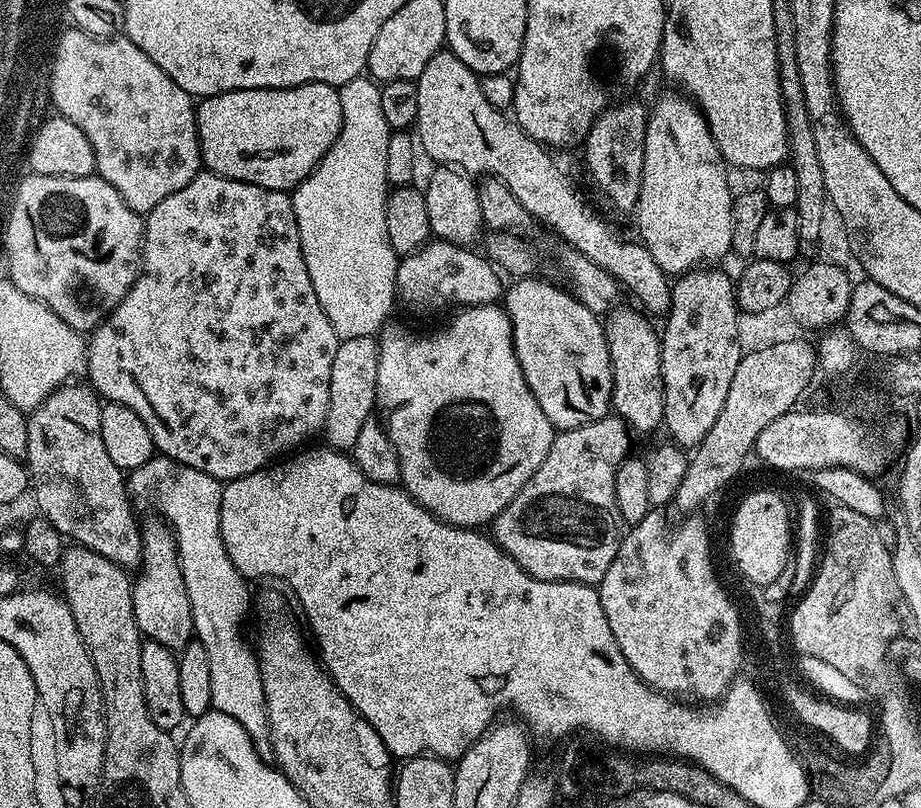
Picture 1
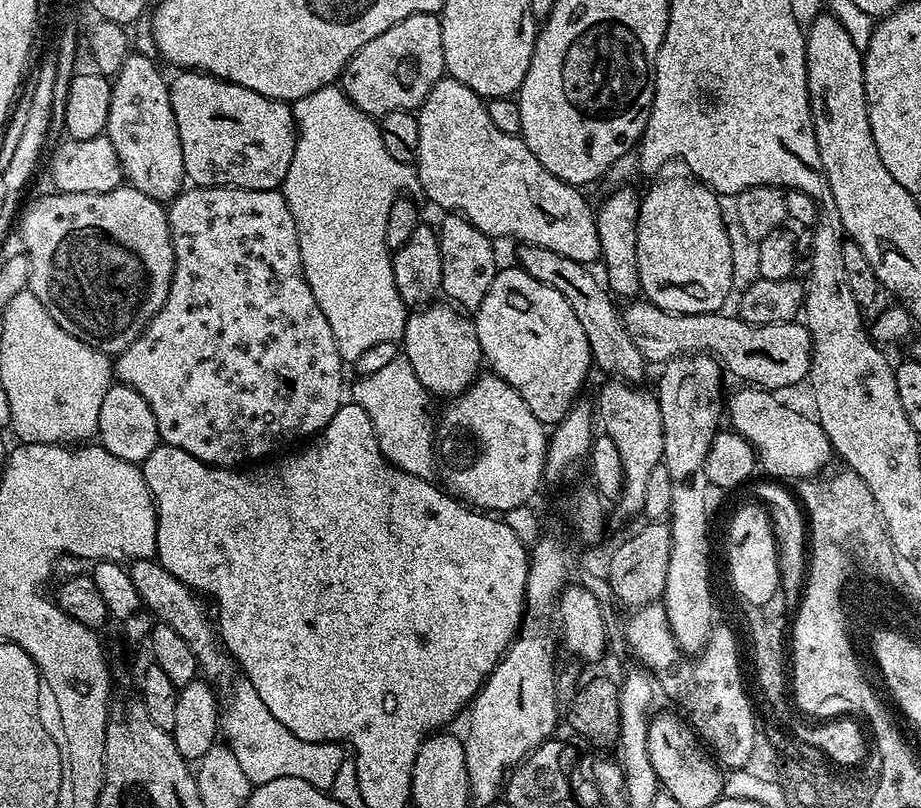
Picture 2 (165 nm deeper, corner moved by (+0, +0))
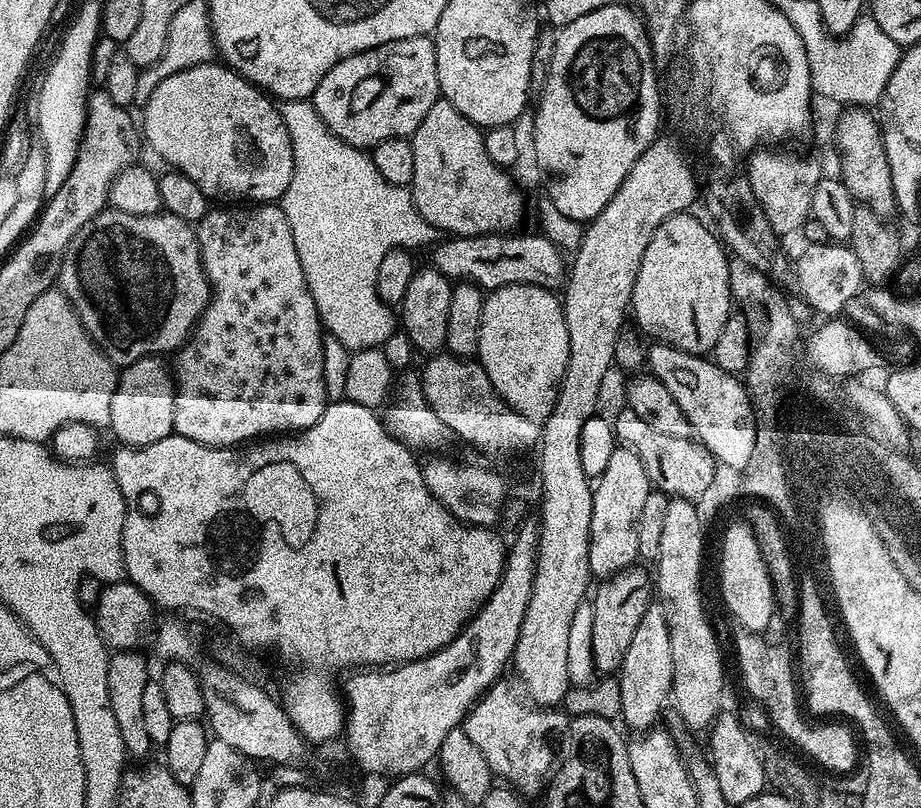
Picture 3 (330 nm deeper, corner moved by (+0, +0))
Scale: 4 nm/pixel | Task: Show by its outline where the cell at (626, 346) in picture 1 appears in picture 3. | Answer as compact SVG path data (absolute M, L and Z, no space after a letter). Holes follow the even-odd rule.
M616 447L614 454L610 454L606 470L595 481L592 490L590 570L593 577L619 576L637 563L640 554L638 518L642 518L642 505L646 503L646 494L650 491L653 487L648 480L646 466L642 466L642 458L628 448Z

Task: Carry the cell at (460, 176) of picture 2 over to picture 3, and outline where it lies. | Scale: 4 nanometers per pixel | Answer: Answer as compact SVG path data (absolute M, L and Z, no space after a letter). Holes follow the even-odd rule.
M443 98L434 102L422 118L422 126L412 137L414 150L414 178L410 191L422 218L430 222L441 233L457 236L490 236L493 234L508 234L524 220L524 196L520 188L511 180L509 173L494 162L490 162L490 154L484 149L484 132L470 122L450 102Z

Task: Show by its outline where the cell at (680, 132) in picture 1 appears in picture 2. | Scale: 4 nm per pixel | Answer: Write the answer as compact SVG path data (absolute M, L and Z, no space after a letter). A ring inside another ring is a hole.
M691 175L668 176L665 180L657 179L652 189L642 196L639 201L639 212L637 214L637 258L638 258L638 278L640 279L640 291L643 299L660 307L664 311L676 313L682 316L693 316L694 314L706 314L707 312L721 311L728 300L728 295L733 295L734 289L731 278L731 250L730 240L727 238L727 226L724 225L722 210L719 209L720 196L703 184L701 180L693 178Z

